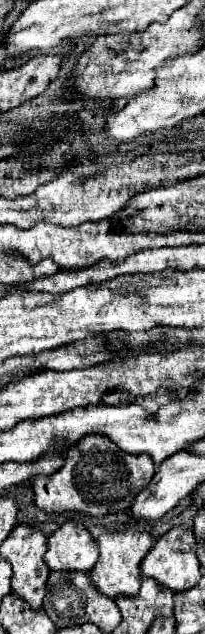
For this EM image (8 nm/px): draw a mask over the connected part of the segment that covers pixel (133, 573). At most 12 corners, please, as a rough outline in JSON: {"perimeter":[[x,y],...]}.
{"perimeter":[[106,533],[90,571],[106,595],[136,595],[148,533]]}

